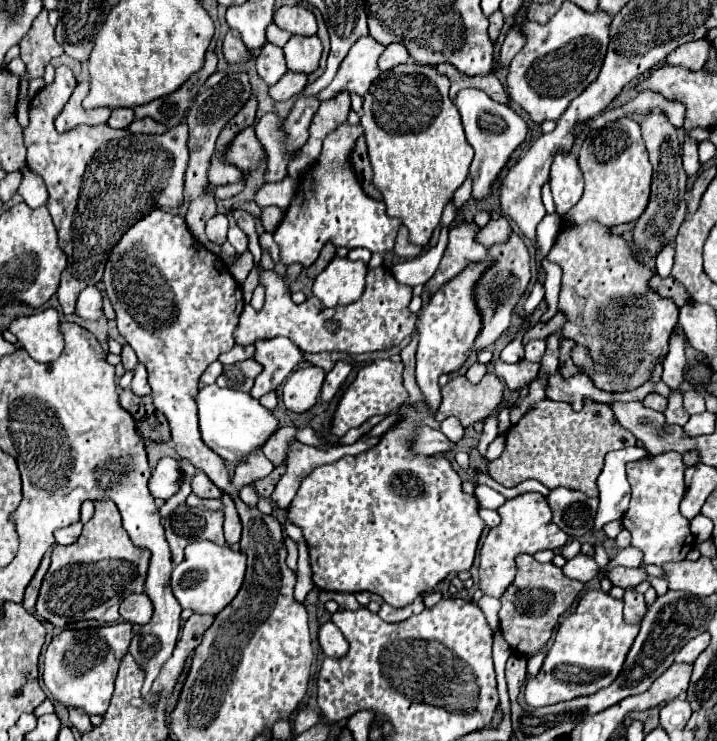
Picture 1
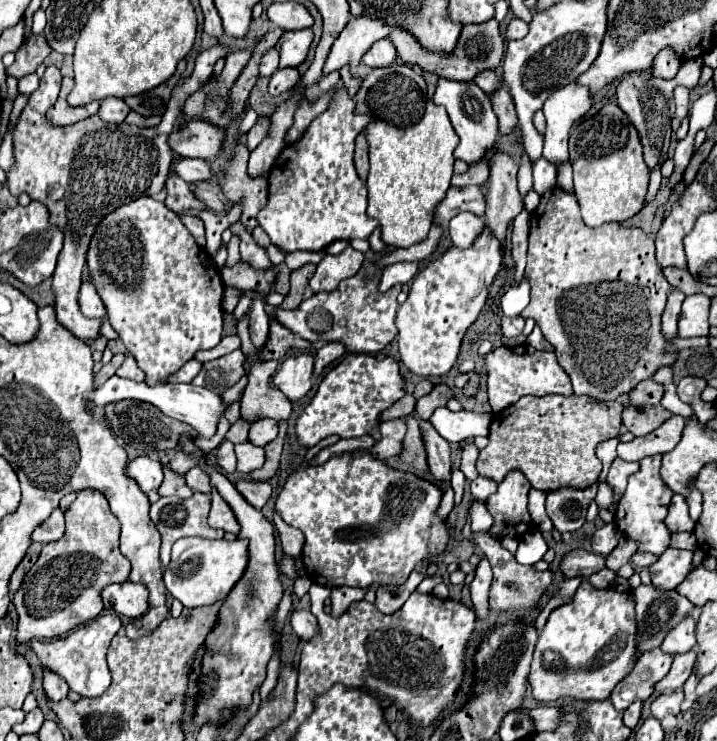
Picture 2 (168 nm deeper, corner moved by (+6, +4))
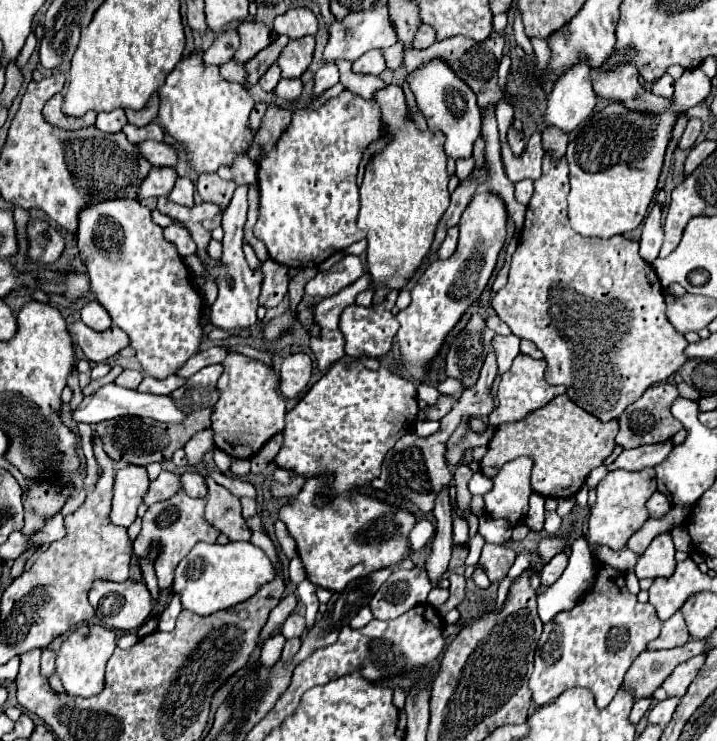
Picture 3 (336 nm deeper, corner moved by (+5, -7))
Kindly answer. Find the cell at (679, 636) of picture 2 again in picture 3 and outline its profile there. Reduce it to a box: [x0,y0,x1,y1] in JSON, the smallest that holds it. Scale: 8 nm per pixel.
[649,611,689,649]

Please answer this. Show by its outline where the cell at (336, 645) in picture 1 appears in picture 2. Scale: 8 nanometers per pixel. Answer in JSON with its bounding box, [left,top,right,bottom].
[290,610,316,640]

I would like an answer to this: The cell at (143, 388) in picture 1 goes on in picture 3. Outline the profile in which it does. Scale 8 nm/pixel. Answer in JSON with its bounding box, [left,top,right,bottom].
[115,371,143,389]

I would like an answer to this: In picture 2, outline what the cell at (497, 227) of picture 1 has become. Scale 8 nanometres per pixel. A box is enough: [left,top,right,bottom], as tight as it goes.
[450,212,484,248]

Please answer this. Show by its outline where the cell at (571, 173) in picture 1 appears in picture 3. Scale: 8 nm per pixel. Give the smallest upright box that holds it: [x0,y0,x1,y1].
[545,59,597,133]

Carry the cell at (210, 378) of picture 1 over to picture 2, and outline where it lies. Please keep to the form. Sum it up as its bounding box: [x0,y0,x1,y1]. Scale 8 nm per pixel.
[168,360,202,382]

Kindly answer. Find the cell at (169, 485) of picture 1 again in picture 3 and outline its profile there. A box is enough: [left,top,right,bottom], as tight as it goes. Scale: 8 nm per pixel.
[109,465,149,527]

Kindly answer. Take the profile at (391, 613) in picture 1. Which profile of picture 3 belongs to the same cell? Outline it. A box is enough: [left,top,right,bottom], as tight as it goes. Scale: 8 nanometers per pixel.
[369,567,431,619]

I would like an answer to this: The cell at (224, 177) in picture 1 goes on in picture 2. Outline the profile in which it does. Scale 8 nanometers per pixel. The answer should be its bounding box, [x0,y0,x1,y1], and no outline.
[170,158,212,184]

